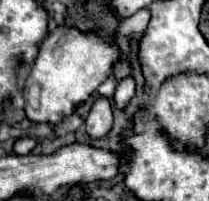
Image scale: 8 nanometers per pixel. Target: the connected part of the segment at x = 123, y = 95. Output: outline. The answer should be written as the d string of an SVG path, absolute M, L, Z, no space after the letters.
M126 76L126 78L120 82L120 86L118 86L116 94L114 94L114 104L116 104L118 108L124 108L124 106L128 104L128 100L134 96L134 90L136 90L136 80L134 80L134 76Z

